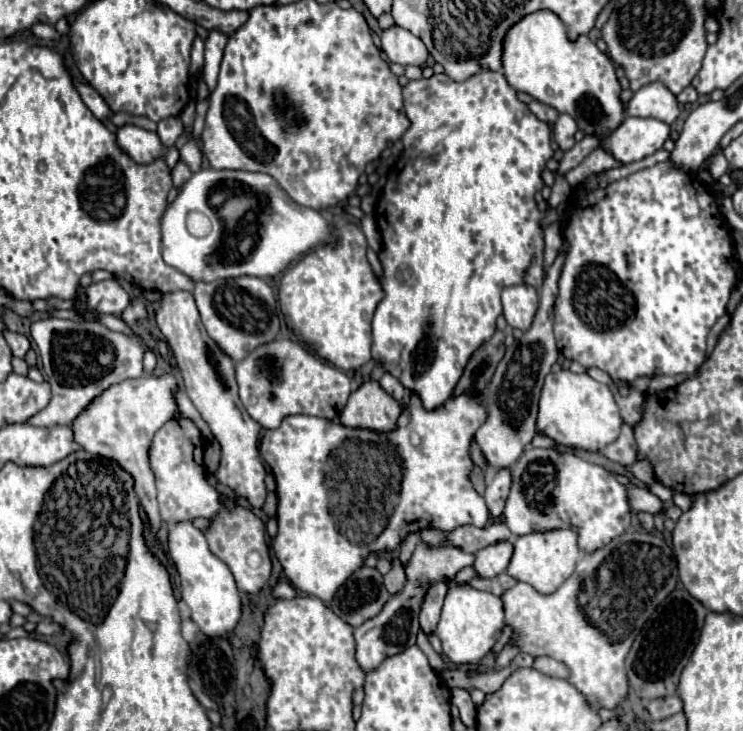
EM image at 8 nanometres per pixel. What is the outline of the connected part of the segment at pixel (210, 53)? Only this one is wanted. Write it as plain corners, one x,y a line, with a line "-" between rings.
214,29
214,31
208,33
208,39
206,39
206,61
204,61
204,71
202,71
202,77
204,77
206,87
208,87
208,95
216,87
218,69
220,69
220,61
222,61
222,53
224,53
226,43
228,43
228,35
224,35
222,31

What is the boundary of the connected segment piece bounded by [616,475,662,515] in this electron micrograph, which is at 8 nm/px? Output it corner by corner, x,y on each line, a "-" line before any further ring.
616,475
616,479
628,489
628,501
630,501
630,507
634,509
634,511
648,511
648,513
660,513
660,509
662,509
662,501
654,495
654,493
650,493
648,489
644,489
644,487
638,487
638,485
634,485
628,477
624,477
624,475

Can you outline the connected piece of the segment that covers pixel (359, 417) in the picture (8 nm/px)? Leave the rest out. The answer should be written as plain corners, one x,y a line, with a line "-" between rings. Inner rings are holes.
376,381
364,383
354,391
340,413
340,423
354,429
370,429
376,433
390,433
398,425
402,409

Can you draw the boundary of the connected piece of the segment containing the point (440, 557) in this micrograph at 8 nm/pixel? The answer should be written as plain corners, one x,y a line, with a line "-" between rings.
420,541
412,553
410,561
406,563
406,585
402,587
402,591
390,595
384,609
370,621
356,627
356,631
354,631
356,661
362,665
362,669
366,669
366,671
376,669
386,657
392,657
392,655
402,653
404,649
416,645
416,637
420,633
420,609
422,609
428,589
434,583
450,581
460,569
464,569
472,563
474,563
474,555
462,551
456,545
450,545
450,543
428,545
428,543

